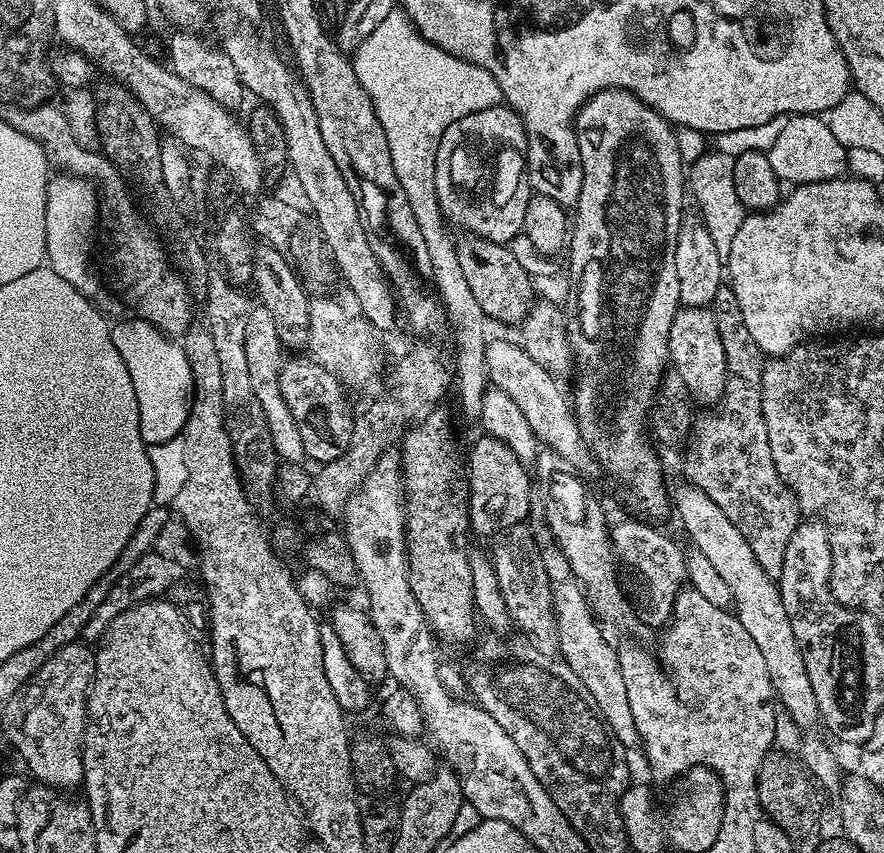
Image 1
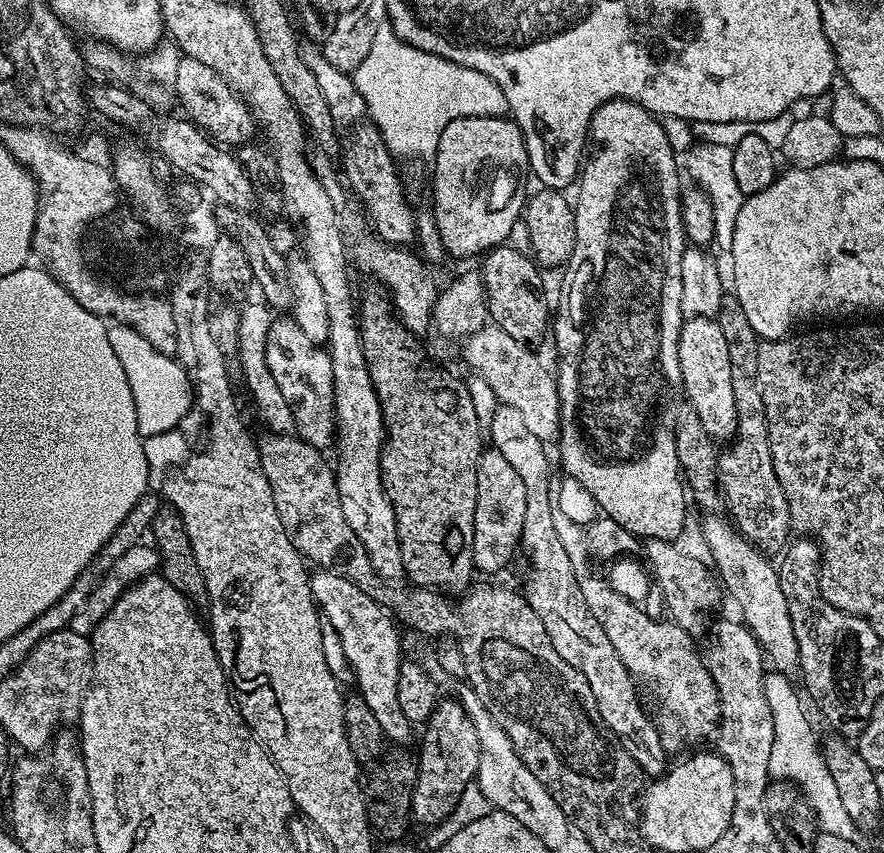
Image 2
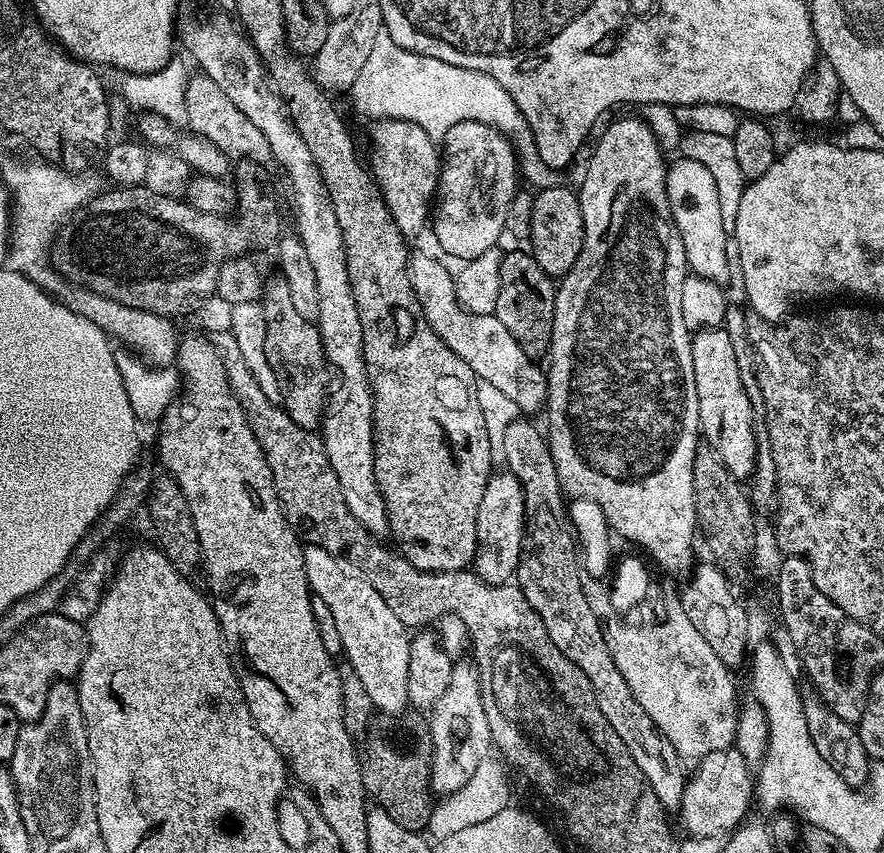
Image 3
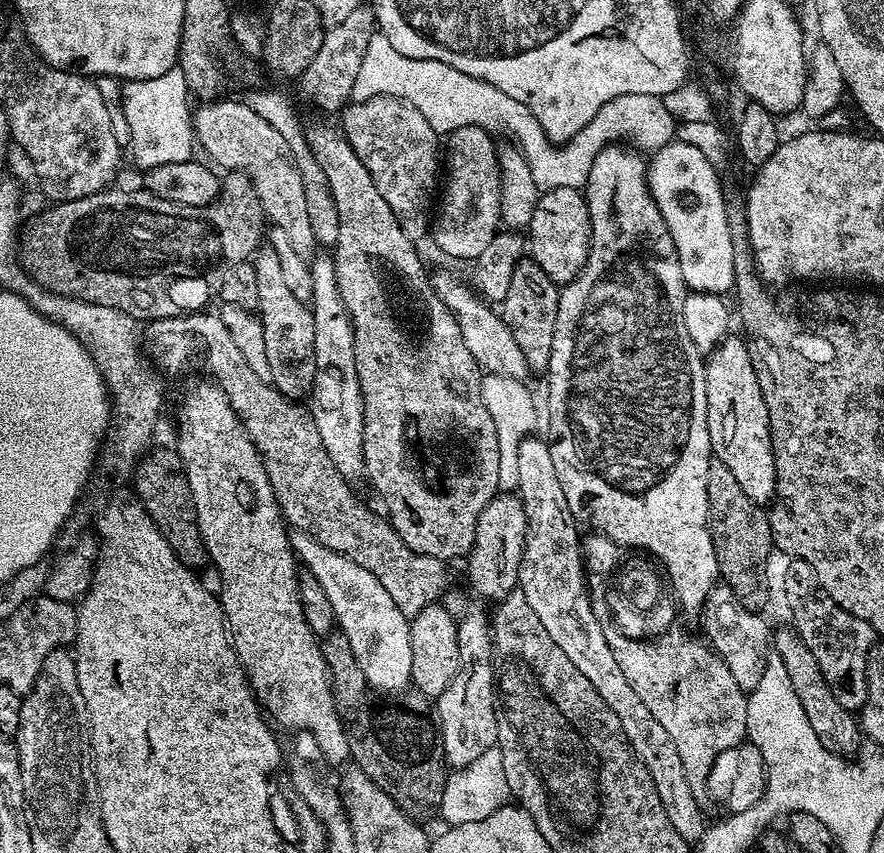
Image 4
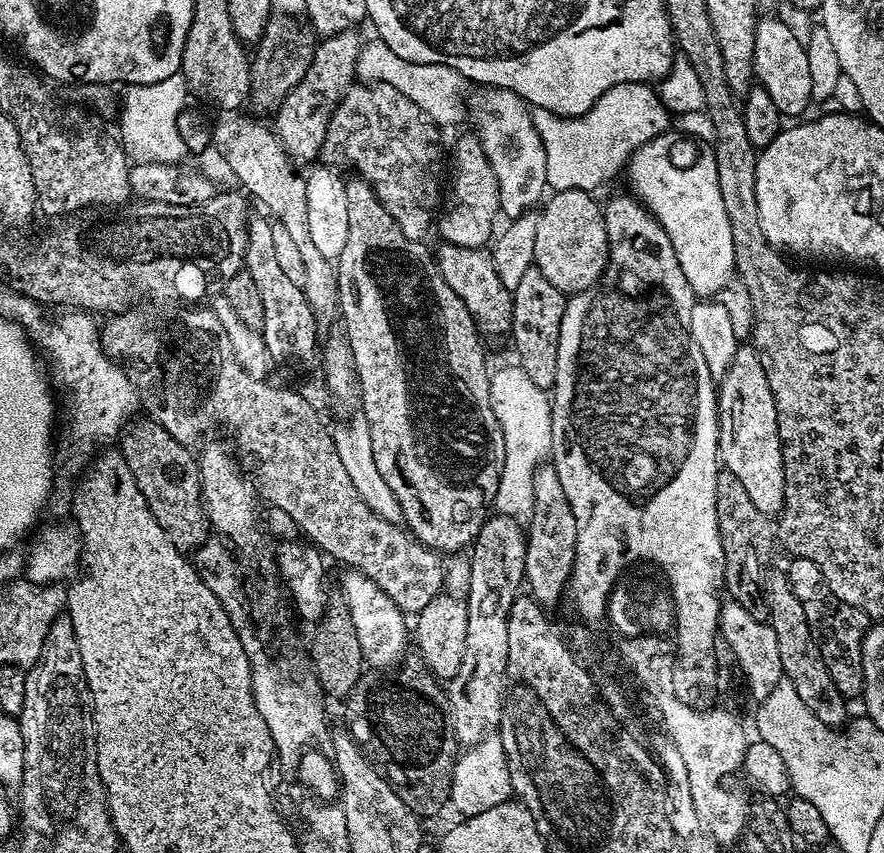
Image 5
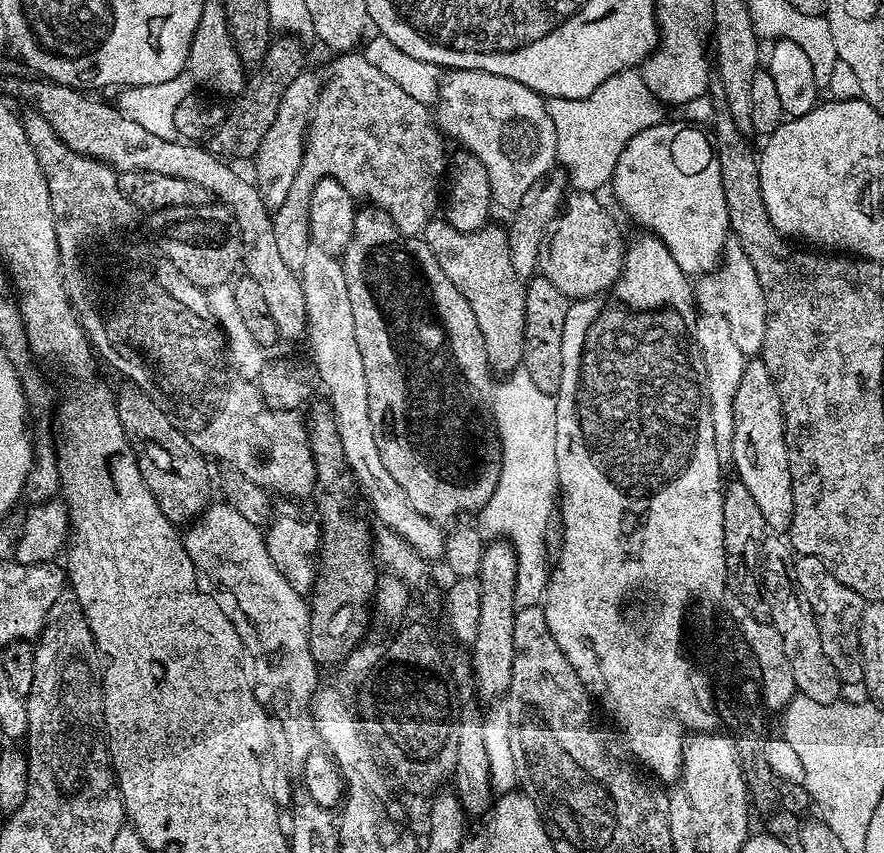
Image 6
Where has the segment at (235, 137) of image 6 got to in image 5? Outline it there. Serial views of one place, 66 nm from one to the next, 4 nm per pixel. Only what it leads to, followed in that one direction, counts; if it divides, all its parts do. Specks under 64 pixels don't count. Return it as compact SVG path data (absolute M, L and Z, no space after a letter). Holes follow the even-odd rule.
M273 13L266 30L251 53L252 81L250 104L260 112L275 114L280 109L286 94L302 82L310 62L314 62L318 38L311 27L301 18L288 13Z

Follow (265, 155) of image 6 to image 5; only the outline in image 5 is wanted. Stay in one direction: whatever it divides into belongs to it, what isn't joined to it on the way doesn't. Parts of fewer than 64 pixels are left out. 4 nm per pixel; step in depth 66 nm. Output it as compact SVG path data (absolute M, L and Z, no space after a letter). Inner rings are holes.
M348 29L321 39L316 45L310 70L306 70L302 82L298 82L298 86L286 94L282 106L274 114L276 137L284 145L293 165L307 166L313 163L317 159L316 151L324 148L332 112L345 90L357 79L356 63L360 60L360 38L357 34L357 31Z

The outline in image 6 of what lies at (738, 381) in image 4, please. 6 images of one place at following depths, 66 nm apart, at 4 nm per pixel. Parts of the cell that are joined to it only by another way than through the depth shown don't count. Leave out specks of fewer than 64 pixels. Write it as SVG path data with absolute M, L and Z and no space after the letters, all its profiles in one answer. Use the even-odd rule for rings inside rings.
M752 358L745 363L742 380L738 382L738 392L734 394L734 434L732 435L732 454L730 463L736 467L735 475L750 490L758 510L762 513L765 529L776 534L787 533L794 518L794 490L790 482L790 458L786 454L784 441L784 411L778 398L774 378L766 370L763 359Z

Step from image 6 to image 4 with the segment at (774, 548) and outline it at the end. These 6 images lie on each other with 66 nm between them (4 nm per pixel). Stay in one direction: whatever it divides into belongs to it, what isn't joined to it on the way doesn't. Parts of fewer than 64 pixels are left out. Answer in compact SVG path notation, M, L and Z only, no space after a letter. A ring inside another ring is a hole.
M795 631L775 633L774 650L780 655L780 661L786 666L786 674L790 674L790 686L794 686L794 694L798 694L798 702L802 702L802 710L806 710L806 718L810 718L810 726L814 734L818 734L818 742L826 746L826 750L835 752L837 756L852 758L862 747L862 729L857 717L830 694L830 686L826 686L826 678L822 678L822 670L818 670L818 662L814 662L814 654L800 641Z

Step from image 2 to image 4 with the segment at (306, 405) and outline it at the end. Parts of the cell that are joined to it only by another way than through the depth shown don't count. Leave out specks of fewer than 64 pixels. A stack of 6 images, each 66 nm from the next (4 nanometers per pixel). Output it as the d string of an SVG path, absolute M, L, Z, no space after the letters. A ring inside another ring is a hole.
M261 246L256 249L254 259L254 278L258 278L258 306L256 312L262 322L262 334L266 334L266 362L270 362L271 385L277 388L280 395L288 400L303 401L311 393L316 382L316 363L314 362L314 318L312 309L305 301L294 298L284 280L282 266L278 254L274 254L271 246Z

